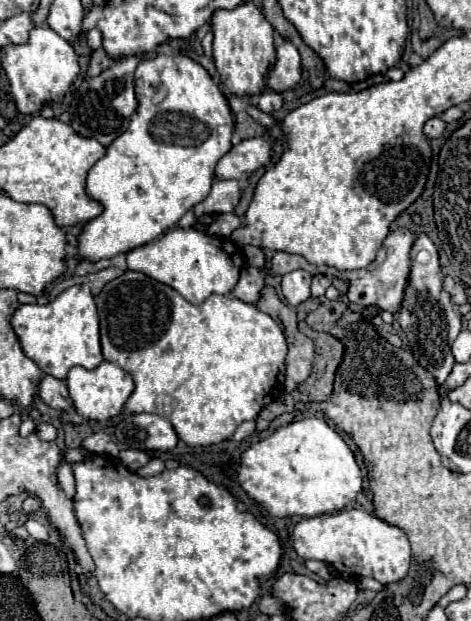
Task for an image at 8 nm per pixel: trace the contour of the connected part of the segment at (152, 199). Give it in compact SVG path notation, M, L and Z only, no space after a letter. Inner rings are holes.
M157 54L155 58L141 60L135 70L135 94L139 108L131 116L129 128L107 146L105 156L97 160L87 174L87 196L97 200L103 206L103 212L85 222L79 234L77 254L81 260L97 262L103 258L113 258L121 252L145 246L147 242L153 242L163 232L173 228L189 208L203 202L207 190L211 190L215 164L231 150L233 116L227 106L227 98L213 82L209 72L189 56ZM159 84L165 84L169 94L161 104L155 104L153 96Z

